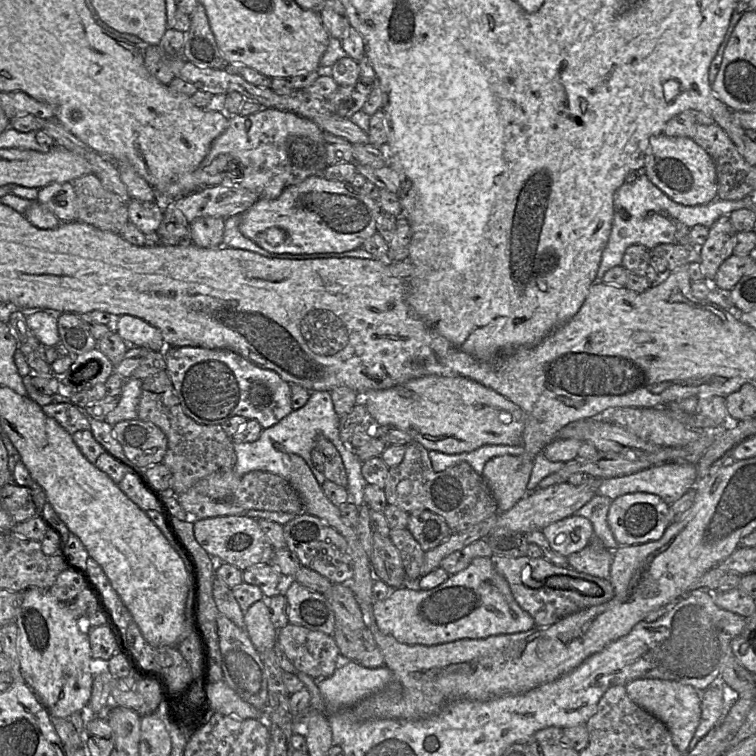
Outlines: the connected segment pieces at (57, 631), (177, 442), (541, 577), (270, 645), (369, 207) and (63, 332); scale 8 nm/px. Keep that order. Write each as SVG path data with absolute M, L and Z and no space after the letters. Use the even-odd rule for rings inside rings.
M29 588L23 592L15 619L17 651L22 676L51 716L68 717L80 712L91 698L91 648L88 634L80 631L77 620L48 590Z
M166 369L143 379L138 416L137 419L151 422L159 427L167 437L168 445L162 463L172 473L172 494L185 493L197 481L222 468L229 454L233 455L233 439L225 433L222 425L198 424L183 412Z
M496 554L490 558L495 570L508 582L515 601L533 617L538 627L553 625L569 615L608 602L614 596L614 588L610 580L578 572L569 566L557 565L544 558L509 557ZM560 574L594 582L602 588L603 593L600 596L587 596L575 590L550 588L545 585L547 578Z
M259 600L248 608L244 613L244 623L245 631L259 653L275 651L278 630L270 620L264 601Z
M313 175L287 187L276 199L259 199L241 214L239 230L271 253L340 253L362 247L365 240L377 233L377 219L381 212L378 201L351 183ZM271 227L287 232L287 238L282 244L272 245L267 241L267 230Z
M61 313L57 319L60 342L70 355L78 356L97 347L97 341L84 321L74 313Z

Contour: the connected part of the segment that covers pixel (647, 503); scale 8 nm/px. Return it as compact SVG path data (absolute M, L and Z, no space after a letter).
M638 492L623 495L612 501L608 523L621 547L632 547L659 541L673 523L671 505L661 497Z

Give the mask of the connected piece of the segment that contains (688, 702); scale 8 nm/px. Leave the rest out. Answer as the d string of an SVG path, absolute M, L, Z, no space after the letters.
M645 678L626 685L629 697L655 715L669 729L673 743L685 755L701 720L701 693L694 687L677 681Z

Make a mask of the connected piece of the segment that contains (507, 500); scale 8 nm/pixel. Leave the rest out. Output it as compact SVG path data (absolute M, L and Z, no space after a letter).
M525 450L522 455L497 456L485 464L482 476L497 501L500 513L514 508L529 493L535 454Z

